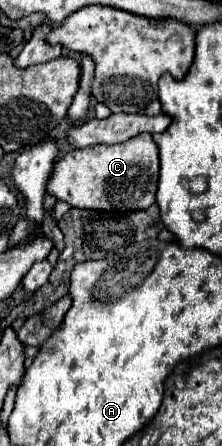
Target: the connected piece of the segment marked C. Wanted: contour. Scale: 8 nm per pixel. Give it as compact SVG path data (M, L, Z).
M139 133L137 137L119 145L93 145L69 151L55 163L55 169L47 181L47 191L75 209L137 211L155 203L157 181L157 143L153 141L151 133Z

